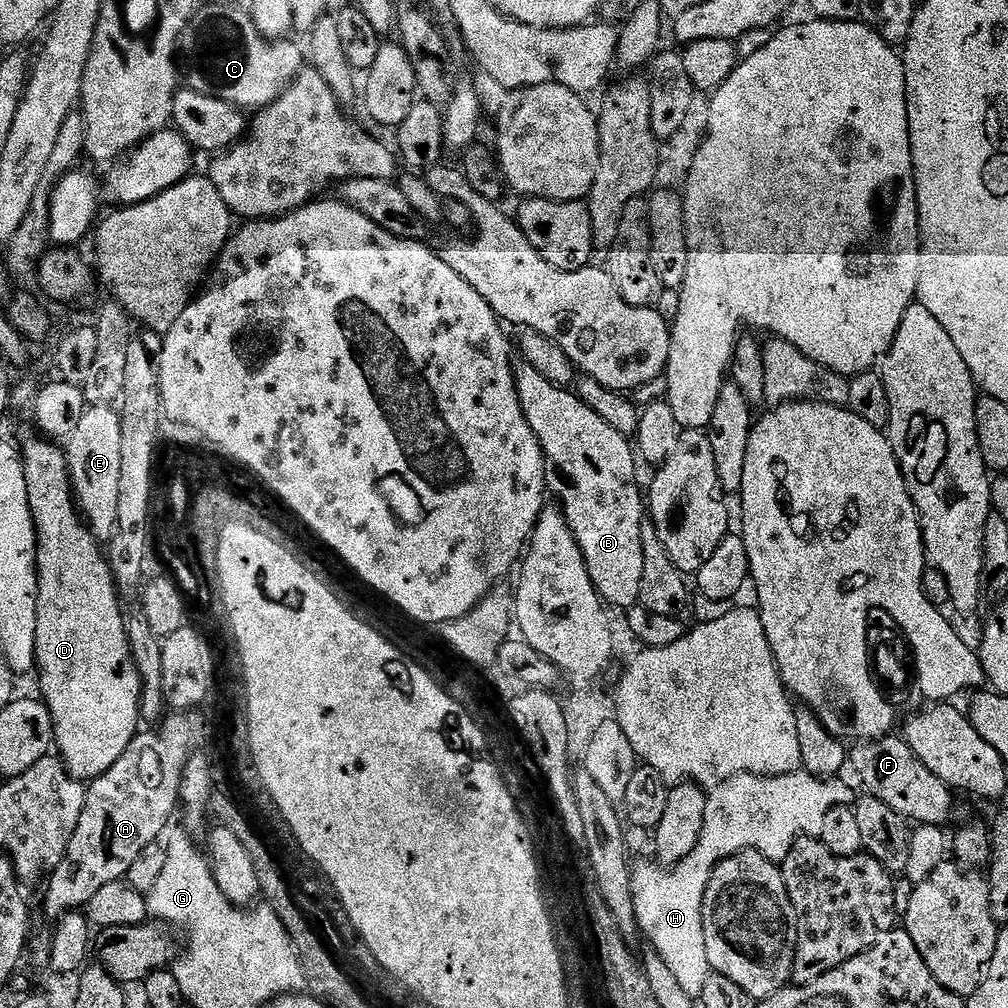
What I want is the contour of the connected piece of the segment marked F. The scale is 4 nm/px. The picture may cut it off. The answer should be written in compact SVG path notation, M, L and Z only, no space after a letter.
M889 734L879 740L860 742L851 749L850 764L856 767L864 790L904 819L919 825L945 825L952 812L953 791L922 764L905 739L894 737Z

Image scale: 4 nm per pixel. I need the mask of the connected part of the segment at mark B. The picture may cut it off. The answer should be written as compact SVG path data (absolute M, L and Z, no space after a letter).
M520 362L515 365L518 402L530 430L538 438L544 451L548 492L556 495L566 522L578 542L588 567L592 584L600 599L613 609L627 610L637 607L642 590L642 525L646 523L646 500L642 488L636 485L638 456L629 437L622 435L610 422L606 422L575 391L552 384L534 366Z

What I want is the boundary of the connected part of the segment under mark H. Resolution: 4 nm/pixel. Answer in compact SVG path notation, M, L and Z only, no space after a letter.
M801 770L781 776L755 776L747 772L738 774L707 793L706 814L698 846L686 858L667 868L659 863L640 864L631 869L634 910L637 912L639 931L648 935L647 943L666 962L682 990L699 998L706 990L706 982L713 976L710 958L706 958L706 934L702 930L702 902L716 865L739 852L757 852L773 862L783 862L786 854L801 838L812 838L822 830L822 821L830 810L851 805L852 788L843 778L821 778Z

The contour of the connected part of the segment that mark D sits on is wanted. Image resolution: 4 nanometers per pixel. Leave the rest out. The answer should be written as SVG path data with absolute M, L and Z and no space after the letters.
M35 435L26 437L22 443L22 459L30 514L36 527L36 668L40 672L39 695L53 719L55 751L72 776L91 782L97 776L106 774L106 770L114 766L136 737L142 724L140 695L143 694L143 682L131 654L126 612L124 608L120 609L121 589L101 541L88 527L74 499L65 449L43 435Z

